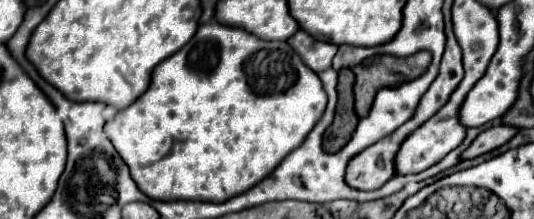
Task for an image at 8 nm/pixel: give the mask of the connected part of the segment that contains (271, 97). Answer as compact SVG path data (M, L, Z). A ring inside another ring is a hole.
M207 22L203 26L199 26L199 30L195 32L195 36L173 56L169 56L165 62L161 62L155 72L153 72L153 80L151 86L147 88L147 92L143 96L139 96L131 106L127 106L125 110L117 112L113 120L109 120L105 124L105 134L111 140L111 144L115 146L115 150L119 152L119 156L125 160L125 164L129 166L131 178L135 180L137 188L149 196L151 200L161 200L161 202L171 202L171 200L189 200L189 202L227 202L233 196L239 196L243 192L247 192L249 188L253 188L255 184L259 184L263 178L267 178L277 164L293 150L297 148L305 136L313 130L313 126L317 124L317 120L321 118L323 110L327 104L327 92L323 90L323 84L319 80L319 76L309 70L303 60L297 56L297 52L293 48L289 48L287 42L267 42L267 40L259 40L257 36L241 30L241 28L231 28L231 26L223 26L219 22Z

